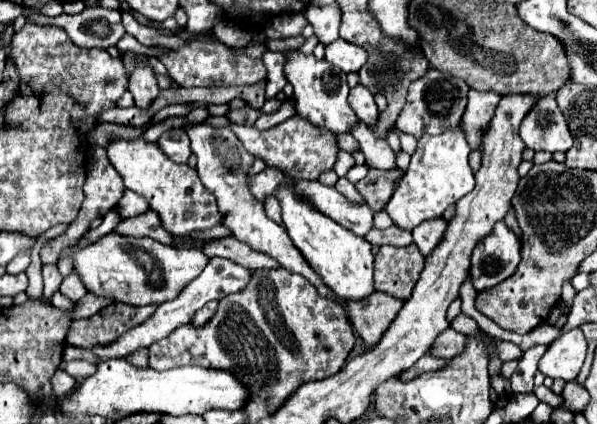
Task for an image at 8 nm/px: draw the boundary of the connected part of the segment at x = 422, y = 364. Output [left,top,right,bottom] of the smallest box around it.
[401,354,445,380]

